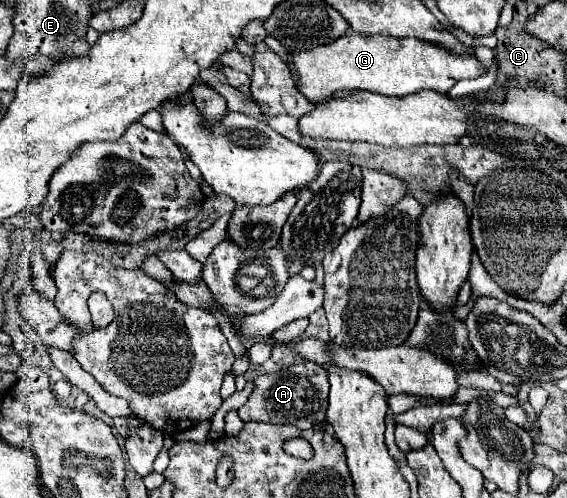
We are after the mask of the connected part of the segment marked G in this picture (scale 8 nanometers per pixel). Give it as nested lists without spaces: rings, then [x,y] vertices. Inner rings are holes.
[[[347,31],[343,37],[313,49],[287,51],[295,73],[299,75],[297,89],[311,103],[329,99],[343,89],[365,89],[387,97],[405,97],[423,89],[447,93],[457,81],[473,79],[485,73],[485,67],[475,55],[453,55],[437,45],[417,39],[395,39],[385,35],[361,35]]]

